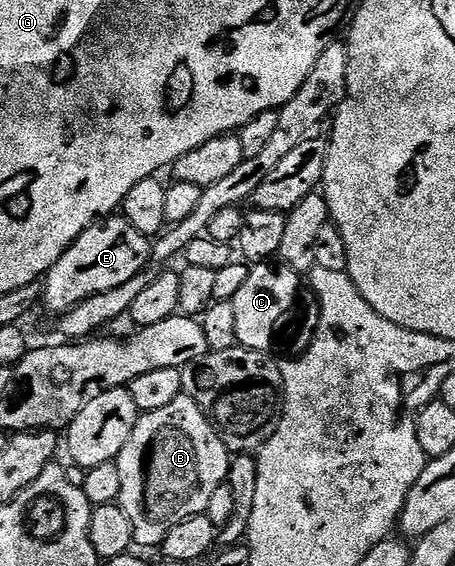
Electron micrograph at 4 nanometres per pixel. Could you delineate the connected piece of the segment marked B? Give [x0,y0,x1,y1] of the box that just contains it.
[115,394,230,548]

